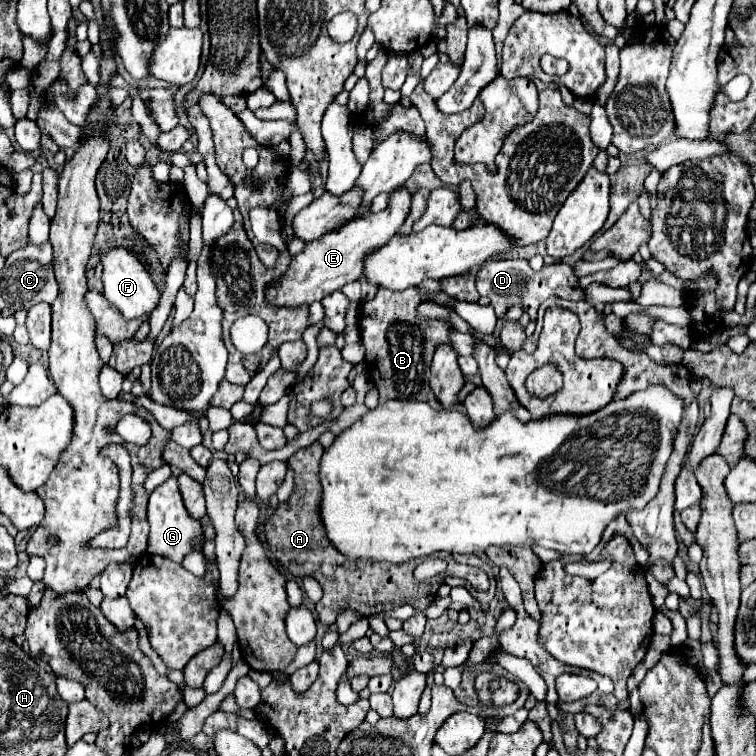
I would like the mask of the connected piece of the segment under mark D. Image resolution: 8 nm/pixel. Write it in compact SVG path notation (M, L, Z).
M489 260L481 266L477 272L477 292L481 296L487 296L491 300L491 306L495 308L497 318L501 318L515 302L521 302L521 308L525 314L529 314L531 322L537 318L537 308L541 306L543 300L549 296L567 296L567 282L569 282L569 300L579 302L585 298L583 288L579 286L579 278L573 272L573 266L569 264L549 264L543 266L539 272L535 272L527 260Z

